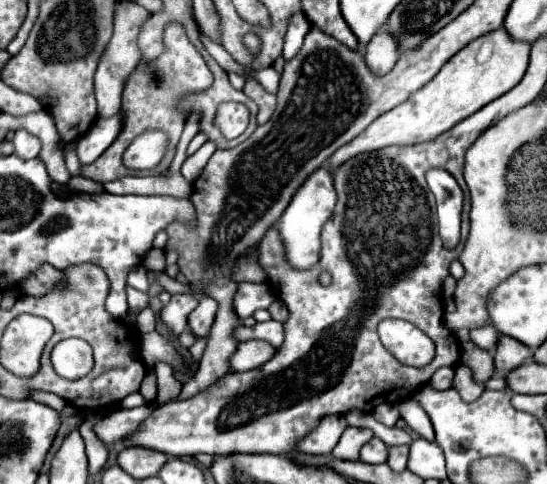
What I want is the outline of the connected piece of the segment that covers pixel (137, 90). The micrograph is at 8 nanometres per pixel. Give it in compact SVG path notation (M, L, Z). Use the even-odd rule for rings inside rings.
M168 23L163 32L163 44L165 45L165 53L159 55L157 61L151 61L149 65L137 65L133 69L133 73L129 75L129 79L125 81L125 89L121 95L121 115L123 115L123 127L121 133L117 135L117 139L109 145L109 149L93 163L93 165L83 165L83 177L89 177L93 181L99 183L107 183L107 181L115 181L123 175L159 175L165 169L169 169L173 157L175 157L175 147L179 143L187 113L181 109L181 101L191 95L191 93L199 93L211 87L213 83L213 75L209 73L209 67L205 65L205 61L201 61L199 51L187 41L185 31L181 29L181 25L177 23ZM149 129L161 129L169 135L169 149L167 155L163 157L163 161L149 171L133 171L127 169L121 161L123 151L127 149L127 145L141 135L143 131Z

